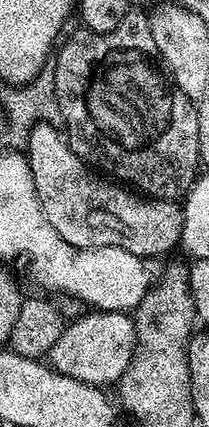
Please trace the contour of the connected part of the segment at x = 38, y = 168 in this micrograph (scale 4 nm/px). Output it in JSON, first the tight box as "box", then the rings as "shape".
{"box":[26,122,184,260],"shape":[[[37,122],[29,132],[26,155],[30,172],[33,173],[34,188],[37,189],[38,200],[41,202],[41,210],[45,213],[46,219],[50,220],[55,231],[67,243],[76,245],[80,249],[117,246],[125,249],[126,252],[138,254],[145,260],[151,260],[155,254],[164,254],[167,250],[174,249],[181,241],[184,214],[176,207],[179,205],[175,201],[141,196],[115,181],[105,180],[99,173],[90,169],[89,163],[73,152],[67,137],[48,122]]]}

